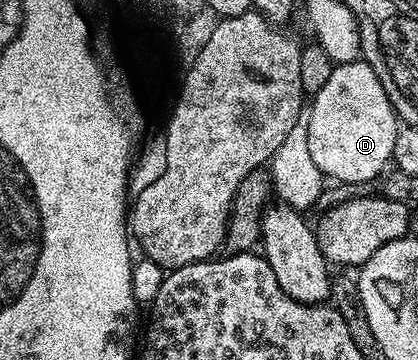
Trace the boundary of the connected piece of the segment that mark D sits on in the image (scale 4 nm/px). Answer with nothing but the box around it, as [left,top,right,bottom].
[305,59,400,186]

